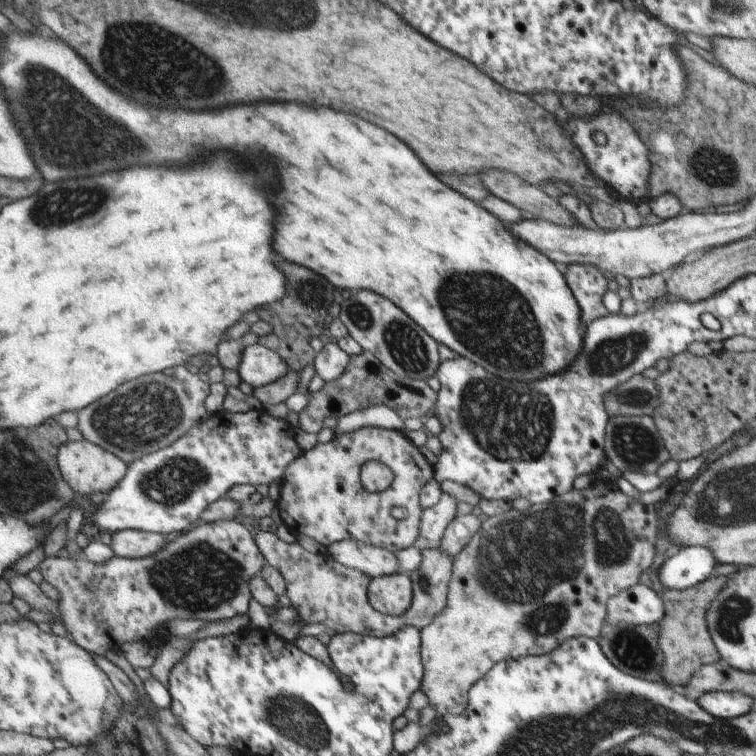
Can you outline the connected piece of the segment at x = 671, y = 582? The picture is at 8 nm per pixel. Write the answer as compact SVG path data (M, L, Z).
M699 546L674 549L658 566L658 578L664 589L681 591L710 578L718 566L716 556L710 549Z

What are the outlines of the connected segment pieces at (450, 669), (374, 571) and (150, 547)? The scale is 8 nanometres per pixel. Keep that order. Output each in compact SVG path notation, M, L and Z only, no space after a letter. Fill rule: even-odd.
M596 484L586 489L574 489L564 496L557 496L550 503L538 503L523 511L512 509L501 515L494 515L486 522L481 523L480 530L472 537L472 540L454 557L453 573L449 584L446 608L437 614L428 626L421 631L422 656L426 656L426 684L422 684L422 692L428 697L429 705L440 713L441 717L446 715L459 715L468 708L468 694L472 686L492 670L496 662L506 659L520 659L548 654L562 643L578 637L588 637L595 641L601 635L604 628L605 616L608 614L608 602L614 595L621 594L637 584L644 584L648 581L650 568L654 568L654 563L658 560L658 536L662 536L662 515L661 510L654 505L640 503L628 497L619 488L612 488L606 484Z
M344 539L326 548L330 556L340 564L365 572L374 577L392 575L398 570L398 562L388 549L354 539Z
M136 529L114 533L112 538L112 546L118 555L133 559L152 556L169 545L163 534Z

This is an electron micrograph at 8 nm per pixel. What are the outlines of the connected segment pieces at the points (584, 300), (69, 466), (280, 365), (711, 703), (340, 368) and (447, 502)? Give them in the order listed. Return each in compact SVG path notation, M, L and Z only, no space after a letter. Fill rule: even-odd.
M569 264L564 278L580 306L581 324L591 323L593 320L607 317L610 312L605 307L606 278L603 270L591 264Z
M86 438L63 444L58 453L58 460L63 475L72 488L80 496L89 494L96 499L108 496L124 480L129 471L129 462L123 461L121 457L104 449L102 445Z
M248 345L238 372L248 388L255 389L281 379L290 370L276 351L266 350L264 346Z
M716 691L700 696L696 702L718 719L736 719L752 711L753 698L745 693Z
M334 343L324 345L324 348L315 354L315 373L319 374L327 383L339 379L348 368L350 355Z
M443 492L438 504L424 511L424 516L420 520L420 538L413 546L420 551L440 547L443 534L456 515L457 500Z

